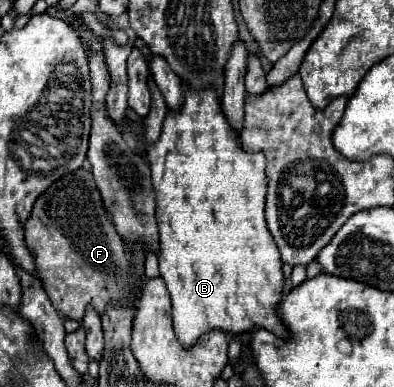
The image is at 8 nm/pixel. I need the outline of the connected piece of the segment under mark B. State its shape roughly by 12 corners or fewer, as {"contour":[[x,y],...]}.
{"contour":[[184,86],[146,158],[182,348],[278,316],[266,158]]}

